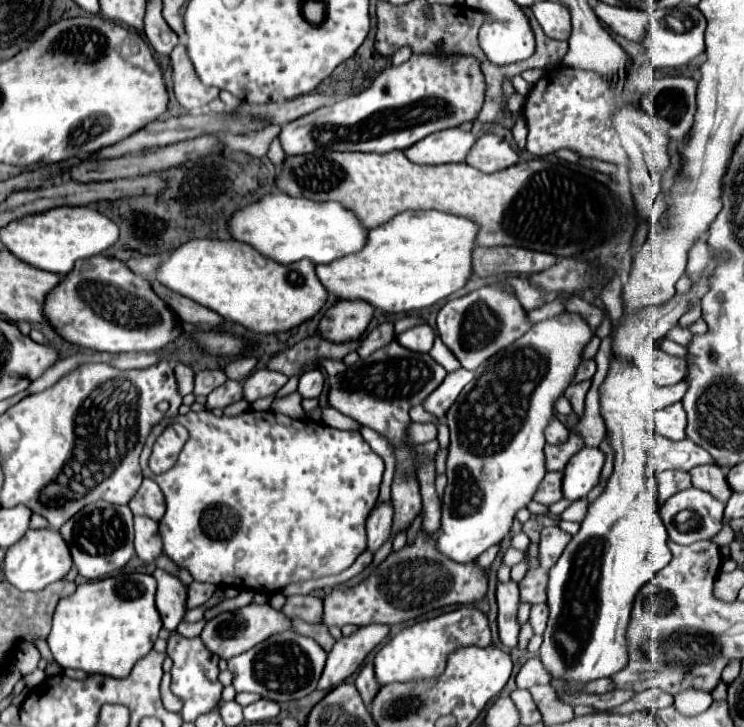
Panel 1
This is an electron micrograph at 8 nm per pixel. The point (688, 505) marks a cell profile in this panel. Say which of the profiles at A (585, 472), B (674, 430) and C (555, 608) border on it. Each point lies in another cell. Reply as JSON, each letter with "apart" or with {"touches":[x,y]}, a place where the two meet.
{"A":"apart","B":"apart","C":{"touches":[663,523]}}

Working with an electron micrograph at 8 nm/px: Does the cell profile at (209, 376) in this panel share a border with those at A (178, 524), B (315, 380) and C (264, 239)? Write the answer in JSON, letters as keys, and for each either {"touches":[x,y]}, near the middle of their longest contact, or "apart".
{"A":"apart","B":"apart","C":"apart"}

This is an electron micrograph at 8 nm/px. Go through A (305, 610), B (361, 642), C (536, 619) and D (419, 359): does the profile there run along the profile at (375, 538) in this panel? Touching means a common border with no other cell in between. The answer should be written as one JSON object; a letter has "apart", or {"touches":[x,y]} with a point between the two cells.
{"A":"apart","B":"apart","C":"apart","D":{"touches":[392,516]}}

